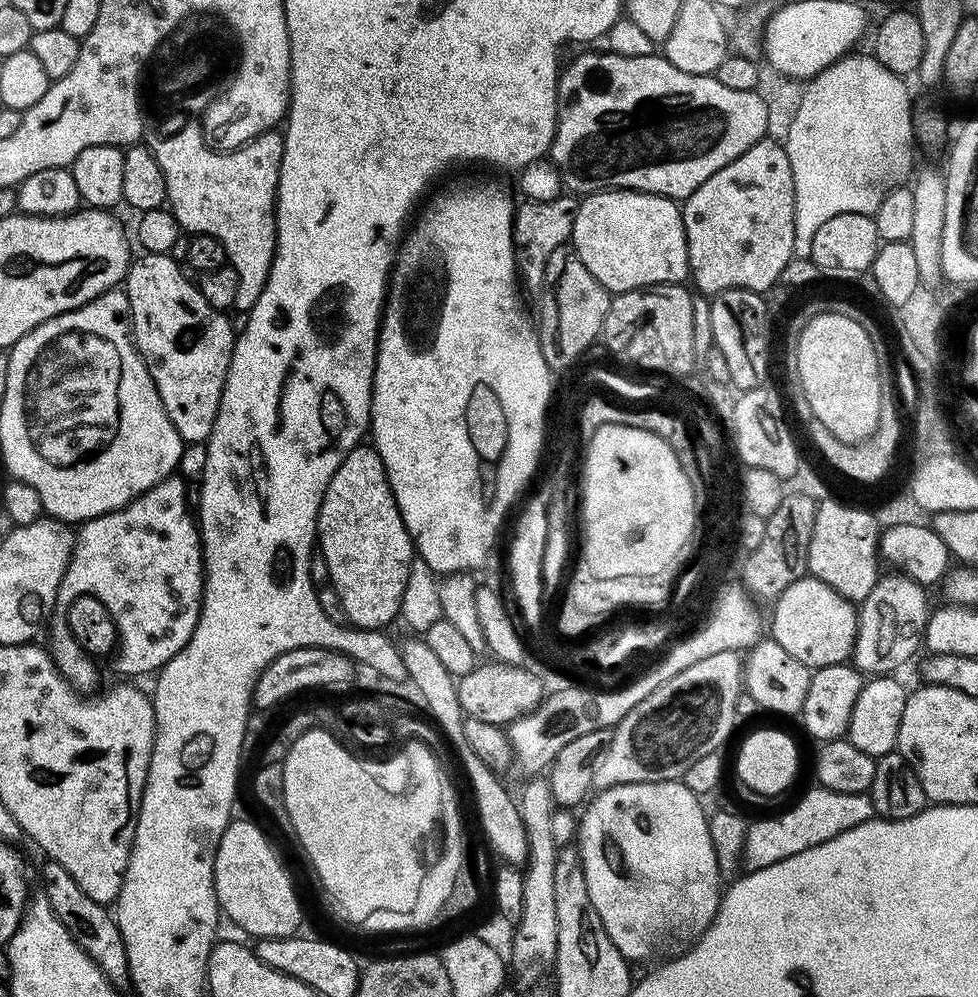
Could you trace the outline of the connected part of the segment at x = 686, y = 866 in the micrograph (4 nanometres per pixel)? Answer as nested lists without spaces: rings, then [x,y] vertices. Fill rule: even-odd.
[[[663,780],[658,783],[624,783],[618,786],[601,789],[585,805],[585,812],[579,817],[576,831],[576,851],[580,855],[583,866],[583,874],[586,878],[586,890],[589,891],[591,905],[603,922],[603,928],[610,936],[625,960],[635,962],[635,960],[646,960],[658,956],[664,952],[672,954],[695,941],[705,932],[710,922],[720,908],[720,897],[722,895],[722,881],[720,879],[719,867],[715,856],[712,840],[709,834],[708,814],[705,813],[701,804],[701,799],[696,793],[690,791],[682,780]]]

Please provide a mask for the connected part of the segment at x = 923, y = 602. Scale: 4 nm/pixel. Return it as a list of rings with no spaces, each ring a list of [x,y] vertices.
[[[901,572],[889,573],[881,575],[857,611],[851,659],[857,670],[870,676],[895,673],[915,654],[930,615],[925,587]]]

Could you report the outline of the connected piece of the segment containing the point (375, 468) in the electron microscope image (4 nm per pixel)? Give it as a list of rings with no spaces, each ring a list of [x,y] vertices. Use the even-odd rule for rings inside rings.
[[[357,446],[350,450],[342,466],[338,466],[334,478],[330,478],[330,486],[326,486],[326,494],[322,498],[320,513],[316,519],[316,535],[318,547],[325,554],[326,566],[329,567],[330,587],[336,591],[336,597],[340,600],[345,621],[356,628],[384,630],[392,619],[395,621],[399,617],[402,594],[406,590],[406,582],[412,569],[414,545],[398,510],[392,488],[388,485],[388,475],[382,458],[375,447],[364,447]]]

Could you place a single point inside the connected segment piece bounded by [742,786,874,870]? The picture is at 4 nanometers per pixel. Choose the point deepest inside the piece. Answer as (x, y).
(821, 814)

